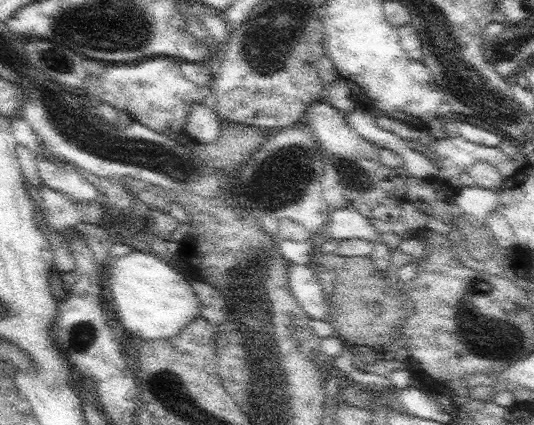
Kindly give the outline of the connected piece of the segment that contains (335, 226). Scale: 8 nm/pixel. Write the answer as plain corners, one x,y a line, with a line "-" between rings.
347,207
336,210
332,212
325,225
327,238
334,238
334,240
362,238
378,244
383,237
370,222
370,219
360,215
360,212
354,208

